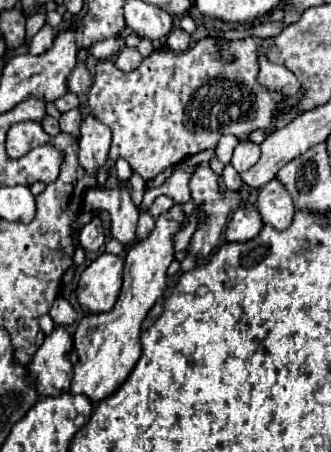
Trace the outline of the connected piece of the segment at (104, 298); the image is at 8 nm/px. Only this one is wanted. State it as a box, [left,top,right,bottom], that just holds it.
[76,254,124,312]

